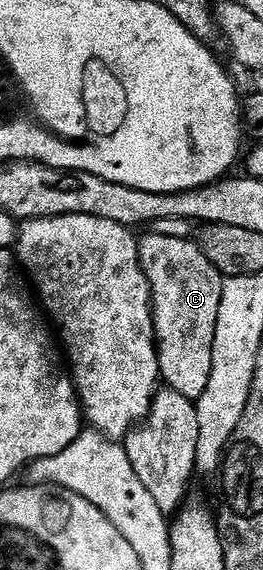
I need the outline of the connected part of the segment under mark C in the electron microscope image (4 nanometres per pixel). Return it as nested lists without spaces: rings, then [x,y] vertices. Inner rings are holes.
[[[151,232],[143,233],[138,243],[138,255],[140,256],[140,264],[144,268],[144,272],[148,276],[148,284],[152,292],[152,300],[154,301],[154,337],[158,344],[158,368],[160,378],[169,389],[180,392],[180,396],[196,400],[200,396],[204,396],[204,388],[208,388],[208,376],[212,372],[212,344],[216,340],[216,316],[220,316],[220,296],[222,295],[222,283],[224,276],[219,270],[210,263],[208,256],[204,256],[201,245],[197,241],[186,239],[172,239],[169,236],[160,236]]]

